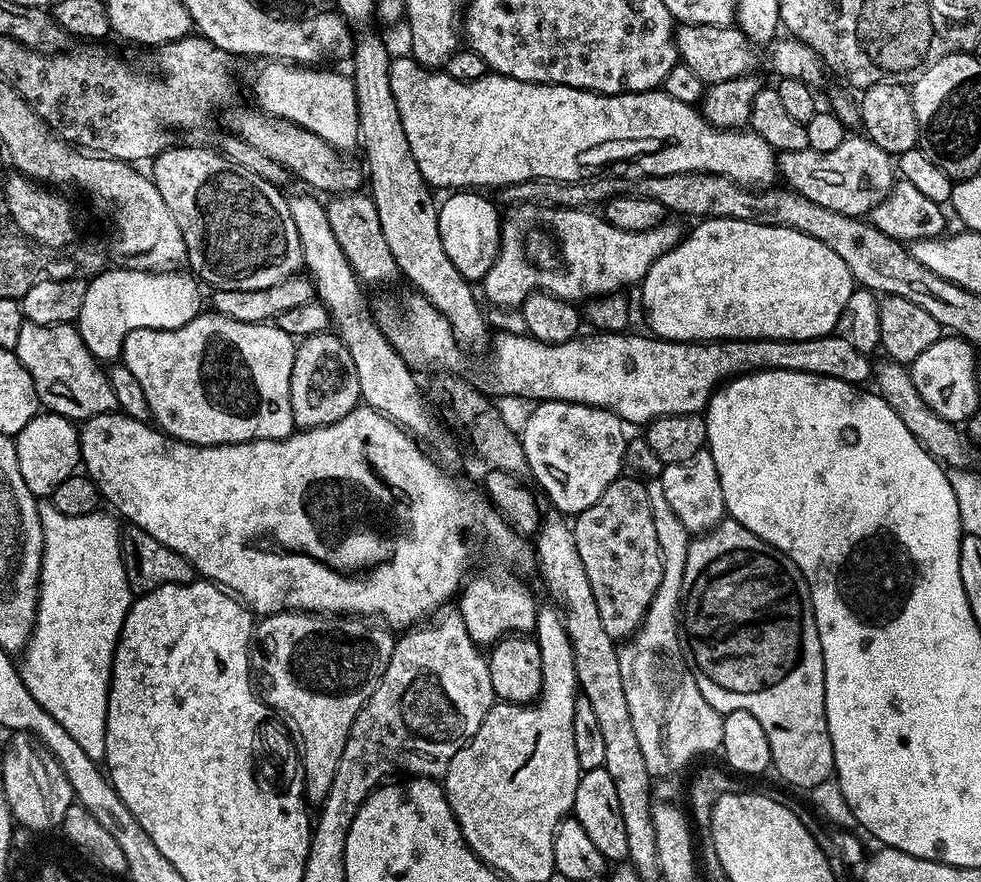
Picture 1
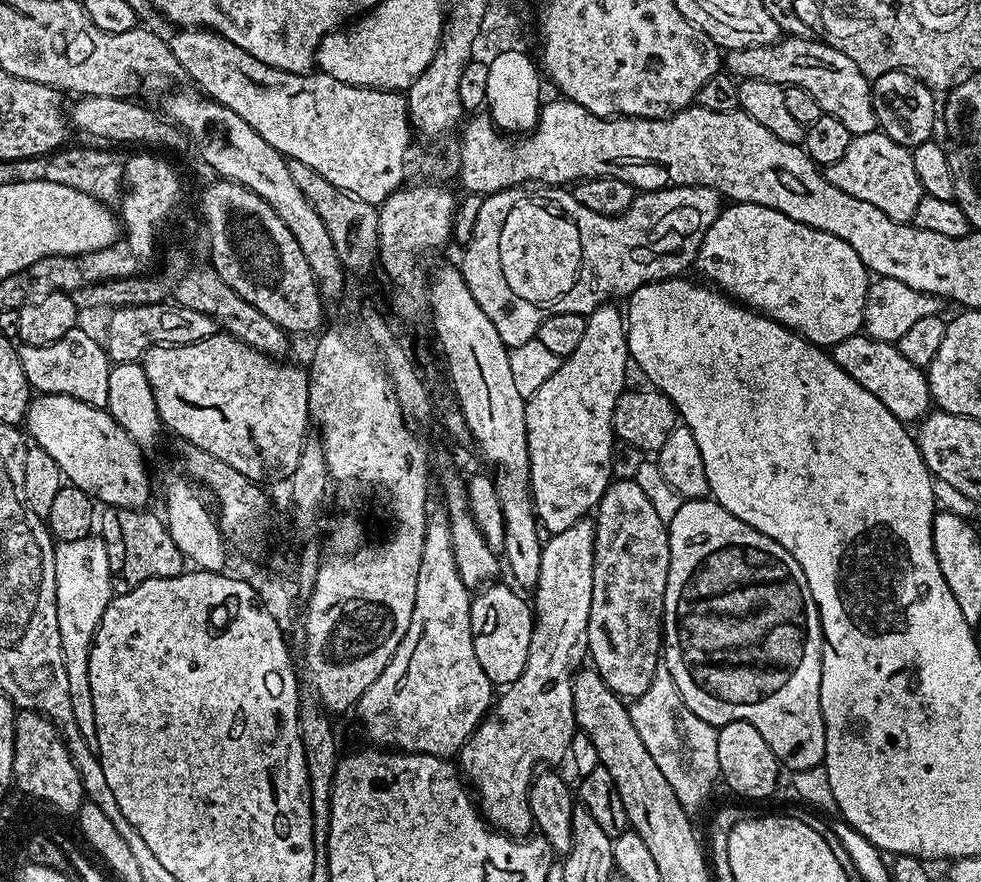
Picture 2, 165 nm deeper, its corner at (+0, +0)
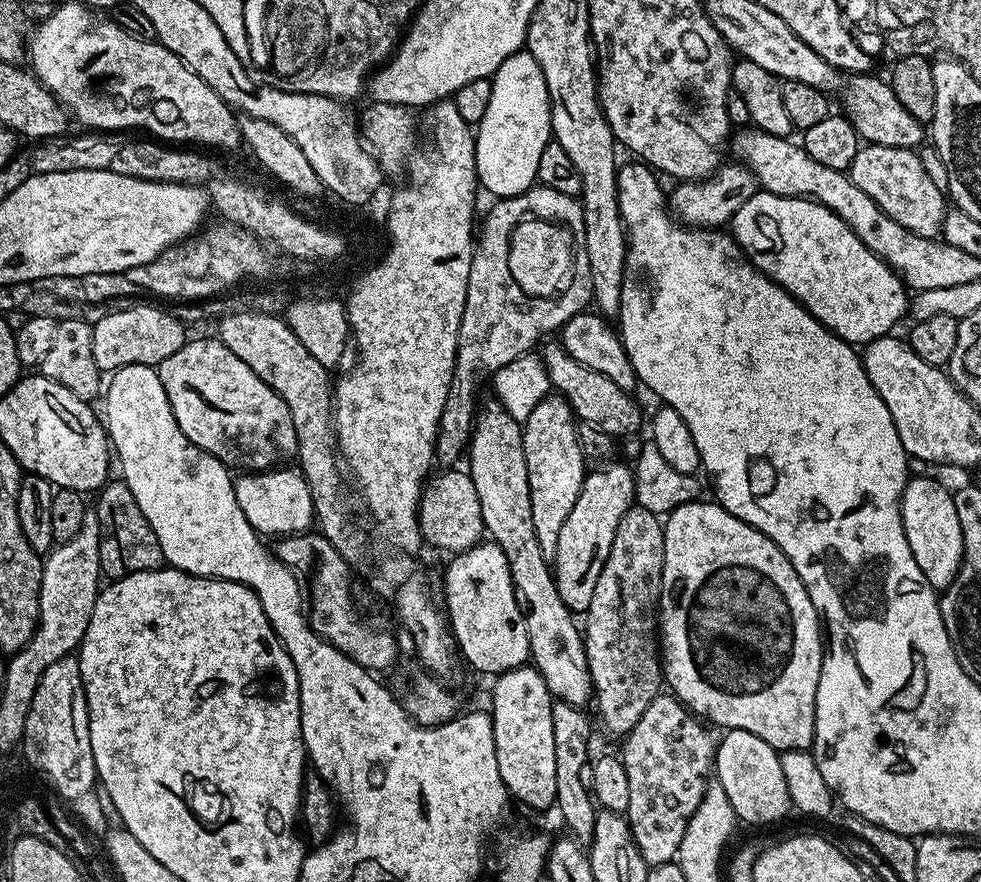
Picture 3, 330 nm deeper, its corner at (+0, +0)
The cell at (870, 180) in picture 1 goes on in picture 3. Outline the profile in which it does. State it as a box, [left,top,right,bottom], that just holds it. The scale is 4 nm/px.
[850,143,946,240]

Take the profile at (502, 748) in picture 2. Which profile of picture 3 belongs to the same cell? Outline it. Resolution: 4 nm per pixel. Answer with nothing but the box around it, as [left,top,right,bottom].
[554,462,636,614]

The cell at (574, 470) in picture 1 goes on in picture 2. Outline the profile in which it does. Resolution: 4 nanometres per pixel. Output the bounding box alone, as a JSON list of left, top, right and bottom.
[524,302,630,534]

